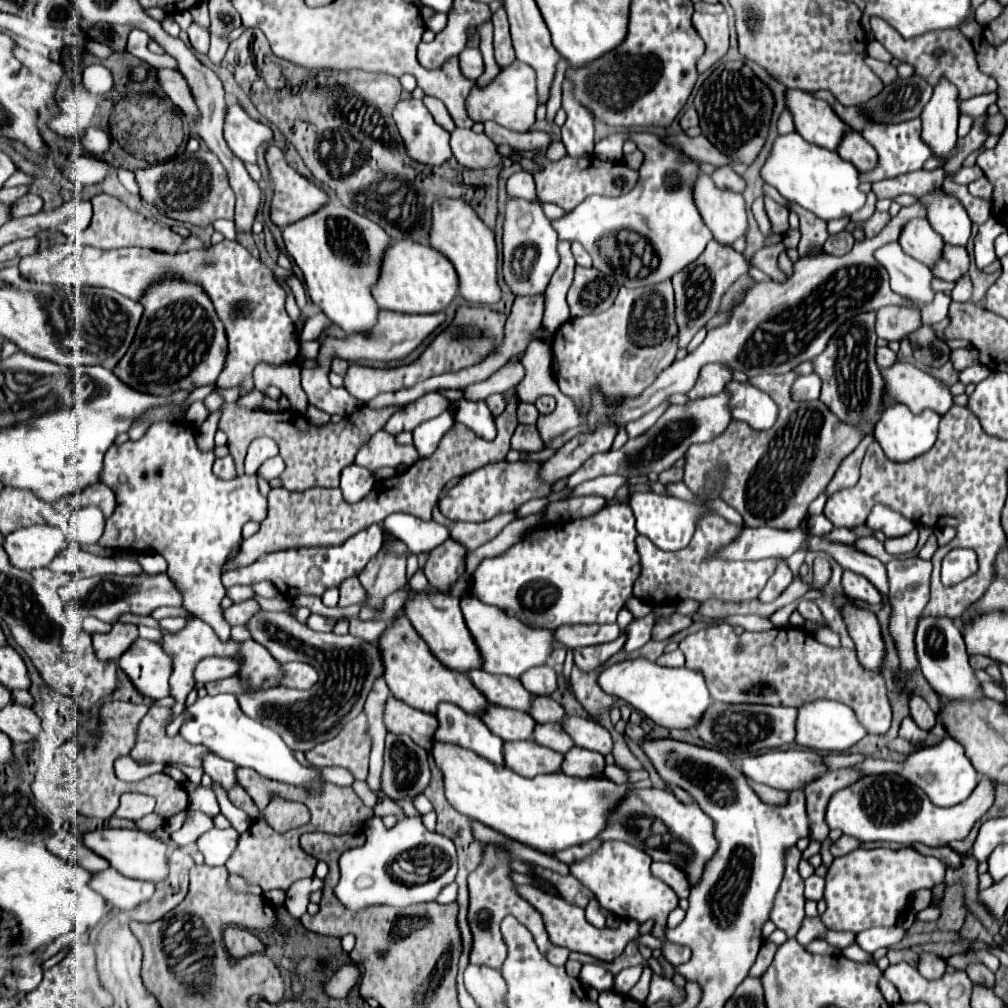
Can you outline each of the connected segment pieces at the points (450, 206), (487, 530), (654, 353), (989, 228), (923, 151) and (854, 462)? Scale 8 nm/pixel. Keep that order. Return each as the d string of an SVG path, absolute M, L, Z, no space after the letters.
M441 199L433 205L431 247L443 253L459 275L459 295L469 305L495 307L501 301L501 287L497 283L497 245L493 231L483 225L477 213L461 199Z
M436 505L432 511L433 520L438 523L443 523L449 527L451 531L451 539L453 541L459 541L463 543L467 549L477 549L479 545L491 541L507 523L511 523L513 519L517 519L517 513L507 513L507 515L497 515L485 523L458 523L457 521L452 521L444 517L438 505Z
M671 279L661 281L661 285L647 285L639 289L621 287L611 309L599 315L585 315L569 319L561 325L561 337L553 335L553 373L559 383L561 393L573 397L579 405L589 401L593 385L599 385L607 395L637 397L655 377L669 367L677 357L677 337L679 327L675 321L675 293Z
M991 217L983 227L979 227L979 233L975 237L975 263L979 269L991 265L997 259L997 255L993 251L993 241L1005 231L1007 231L1007 227L997 223L995 217Z
M911 119L911 121L903 121L897 125L869 125L867 129L861 131L861 135L877 149L879 153L879 165L869 171L869 173L861 173L861 181L881 181L881 179L889 179L889 177L897 177L903 173L911 173L911 171L919 171L923 169L923 163L933 157L931 147L921 139L921 119Z
M867 435L859 445L857 449L847 455L839 467L839 471L835 473L835 477L831 479L831 483L827 485L827 495L833 495L835 491L839 489L845 489L845 487L853 487L857 481L859 481L859 465L863 461L863 453L867 451L867 447L875 441L875 435Z

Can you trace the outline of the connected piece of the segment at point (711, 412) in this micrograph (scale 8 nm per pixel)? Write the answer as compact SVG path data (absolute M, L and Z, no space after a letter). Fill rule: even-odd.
M723 391L719 395L713 397L703 397L697 401L687 401L685 405L671 405L661 417L659 421L641 437L637 439L629 439L619 451L605 451L605 453L595 453L595 457L589 457L581 469L577 469L571 477L567 477L567 487L573 489L579 483L587 481L587 479L595 479L599 475L623 475L623 477L641 477L647 475L649 471L661 473L665 469L669 469L677 459L681 459L685 455L685 451L693 445L693 443L705 443L711 441L713 437L717 437L727 423L731 421L731 405L729 405L731 393Z

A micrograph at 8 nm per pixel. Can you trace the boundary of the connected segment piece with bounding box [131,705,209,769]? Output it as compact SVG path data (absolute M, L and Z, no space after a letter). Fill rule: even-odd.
M153 705L149 713L139 723L137 745L131 749L133 759L137 761L165 761L165 763L181 763L189 767L203 767L203 757L209 749L203 745L191 745L183 741L183 737L167 735L167 725L171 721L171 709Z

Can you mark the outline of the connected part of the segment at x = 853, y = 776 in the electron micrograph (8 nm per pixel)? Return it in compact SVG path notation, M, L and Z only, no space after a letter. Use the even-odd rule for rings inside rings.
M839 769L839 771L827 771L825 775L821 775L819 779L811 781L807 787L805 787L805 799L807 799L807 817L809 817L809 841L825 841L827 835L829 835L829 827L825 823L825 807L827 807L827 801L829 797L837 791L837 789L843 789L845 785L851 785L859 779L859 773L851 771L851 769Z

